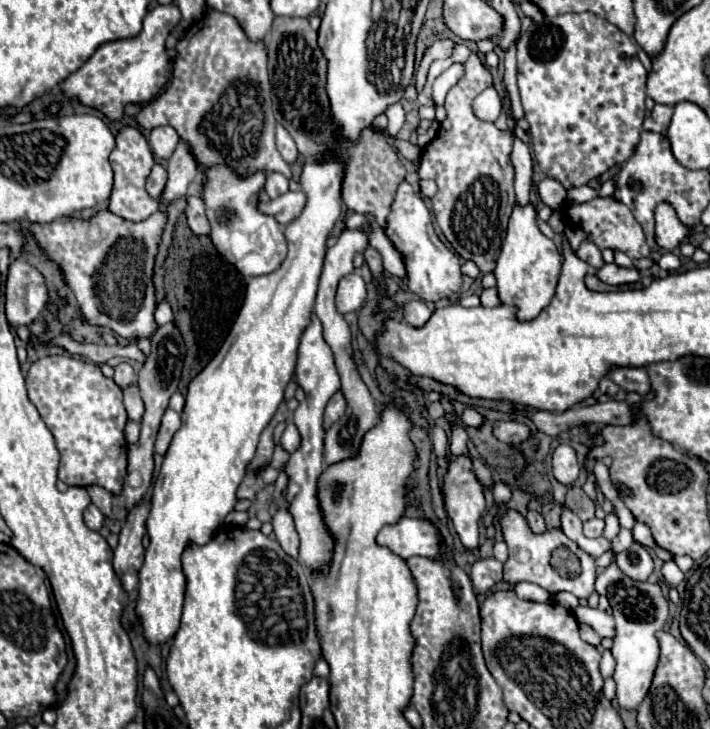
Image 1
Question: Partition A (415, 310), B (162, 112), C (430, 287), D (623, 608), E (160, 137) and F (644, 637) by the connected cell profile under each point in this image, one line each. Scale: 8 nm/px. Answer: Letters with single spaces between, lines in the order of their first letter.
A
B
C
D F
E

